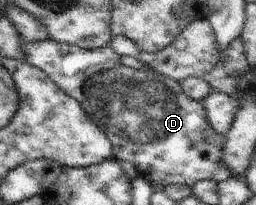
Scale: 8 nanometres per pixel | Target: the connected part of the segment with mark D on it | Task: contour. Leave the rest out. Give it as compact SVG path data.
M50 39L42 40L42 42L34 42L34 44L24 43L24 52L26 52L27 64L40 68L40 71L43 71L63 92L66 92L68 96L80 102L81 108L86 112L90 121L96 124L96 127L111 141L115 159L128 161L136 165L139 174L143 178L146 178L152 186L168 187L178 184L194 187L194 184L201 179L211 179L216 183L220 183L232 177L232 172L228 172L228 168L224 168L224 160L222 160L222 154L220 154L220 152L222 152L222 146L224 146L225 136L220 136L220 134L216 134L216 132L212 130L212 126L208 124L204 106L202 106L201 102L188 98L186 92L182 89L181 82L176 82L176 80L168 76L158 74L156 70L153 70L148 64L144 64L144 62L141 62L137 58L116 54L110 46L90 50L82 49L80 46L71 43L58 43Z

